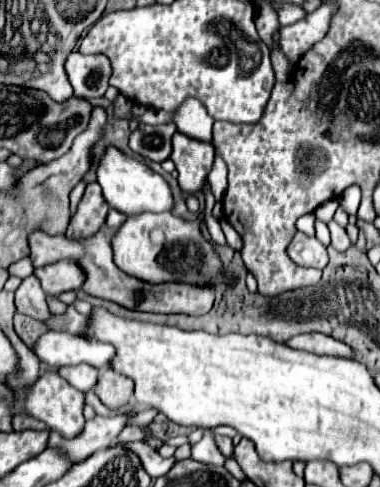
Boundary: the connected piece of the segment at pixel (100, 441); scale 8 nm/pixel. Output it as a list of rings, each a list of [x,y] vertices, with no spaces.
[[[96,416],[94,420],[86,422],[84,430],[76,438],[64,438],[58,432],[50,432],[46,448],[58,448],[70,462],[82,462],[96,450],[108,448],[124,428],[126,420],[128,416],[114,418]]]

